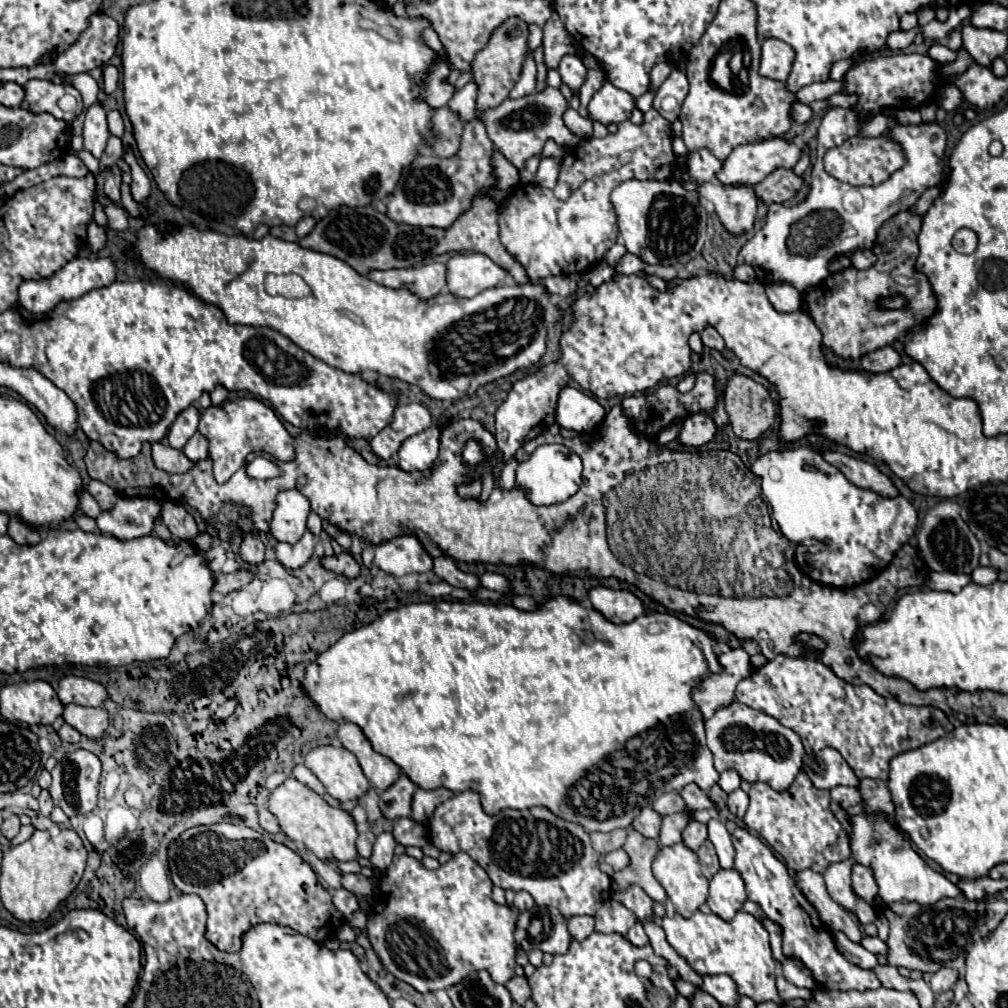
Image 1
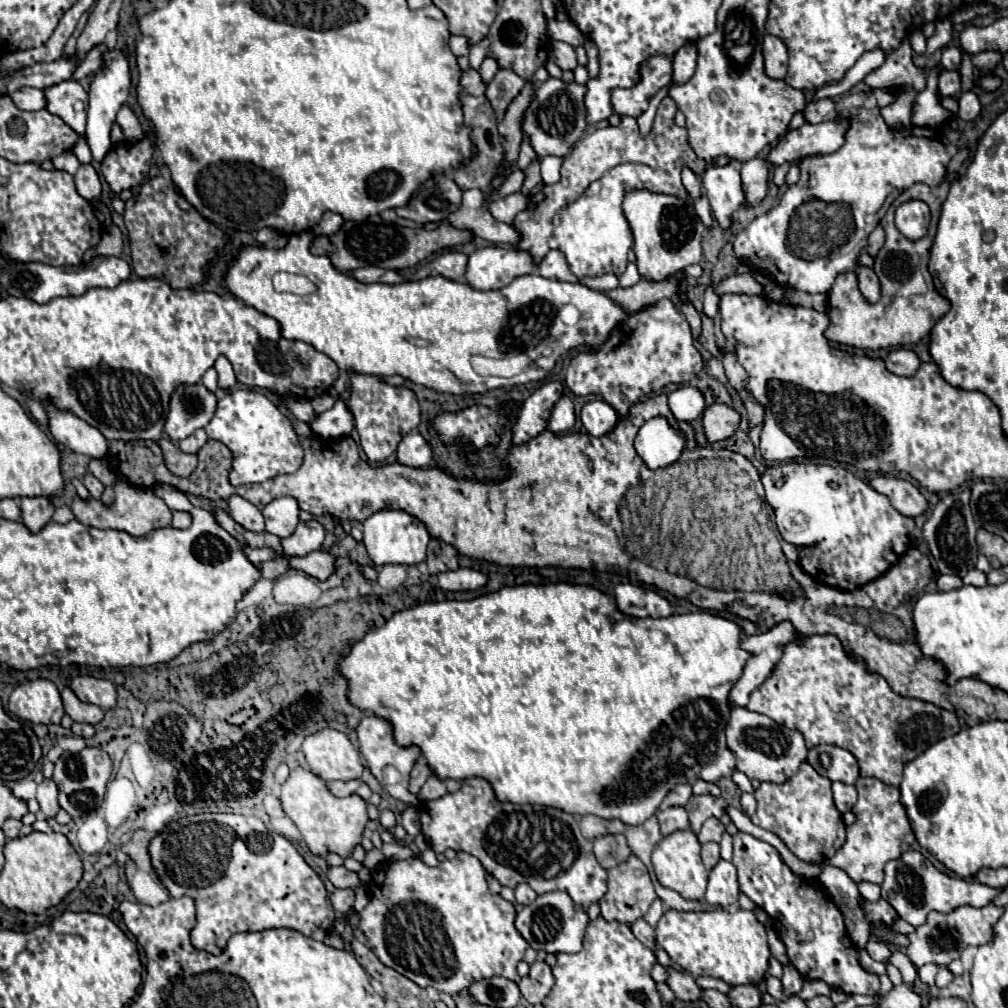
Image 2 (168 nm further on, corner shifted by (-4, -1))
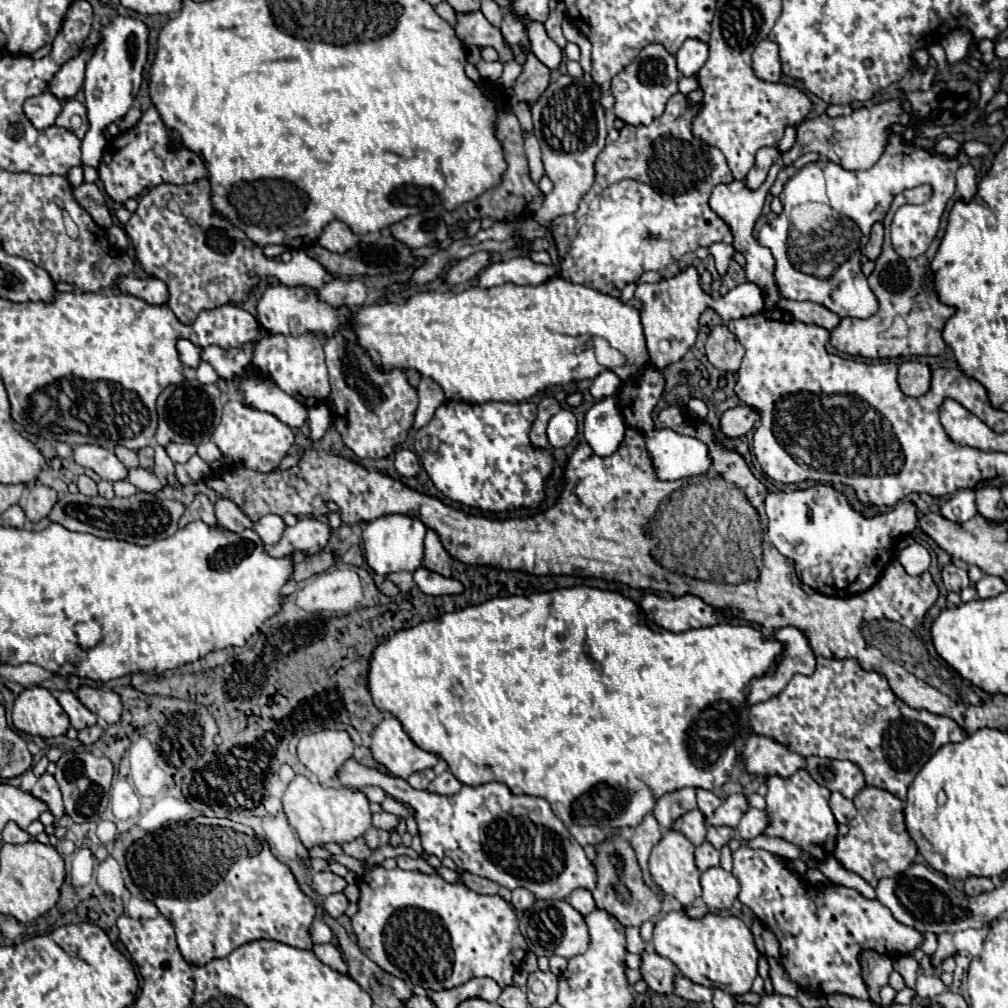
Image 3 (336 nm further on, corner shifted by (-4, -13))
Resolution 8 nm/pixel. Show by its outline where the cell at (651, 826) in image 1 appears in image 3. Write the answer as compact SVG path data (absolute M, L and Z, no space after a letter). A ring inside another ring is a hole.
M691 810L689 814L683 814L679 820L675 820L673 828L683 832L695 846L699 846L707 836L705 816L699 810Z

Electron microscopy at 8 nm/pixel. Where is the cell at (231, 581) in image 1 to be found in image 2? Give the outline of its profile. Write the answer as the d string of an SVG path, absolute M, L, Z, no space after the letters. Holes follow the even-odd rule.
M275 558L275 560L269 560L269 562L259 564L257 570L261 570L261 578L269 578L269 580L273 580L273 578L285 574L285 572L289 570L289 564L287 564L285 558Z

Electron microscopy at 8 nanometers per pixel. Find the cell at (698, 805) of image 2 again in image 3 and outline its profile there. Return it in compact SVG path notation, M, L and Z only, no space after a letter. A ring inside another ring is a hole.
M731 794L723 804L721 808L711 816L707 818L707 824L709 826L731 826L735 828L741 820L741 816L745 814L745 810L749 810L749 800L745 794Z

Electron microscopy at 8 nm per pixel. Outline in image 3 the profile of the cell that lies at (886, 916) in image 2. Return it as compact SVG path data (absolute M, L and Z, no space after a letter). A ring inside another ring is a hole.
M741 846L733 852L733 876L741 884L741 904L755 916L761 916L763 926L777 936L781 944L781 964L789 980L821 996L847 994L867 1000L869 992L859 966L861 950L911 954L925 940L925 934L897 922L881 902L867 900L857 890L841 884L827 884L827 890L817 888L799 878L799 874L787 866L785 858L767 850Z

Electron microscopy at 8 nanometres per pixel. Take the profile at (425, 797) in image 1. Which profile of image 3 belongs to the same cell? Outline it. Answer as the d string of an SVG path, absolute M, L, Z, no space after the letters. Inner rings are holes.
M445 770L445 772L441 772L431 784L429 784L429 792L435 792L435 794L445 794L445 796L453 796L453 794L457 794L459 790L461 790L461 782L449 772L449 770Z

